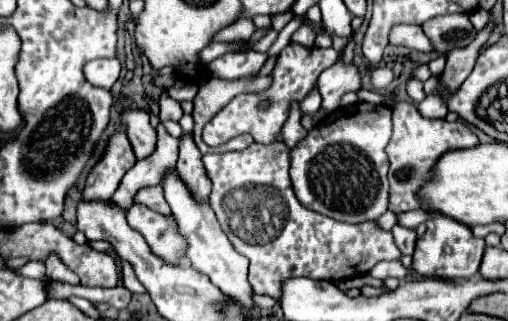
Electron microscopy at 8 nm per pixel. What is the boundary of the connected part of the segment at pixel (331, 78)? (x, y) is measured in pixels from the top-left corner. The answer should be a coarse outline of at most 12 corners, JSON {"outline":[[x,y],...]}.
{"outline":[[342,60],[320,74],[324,114],[338,110],[346,92],[360,88],[354,64]]}

